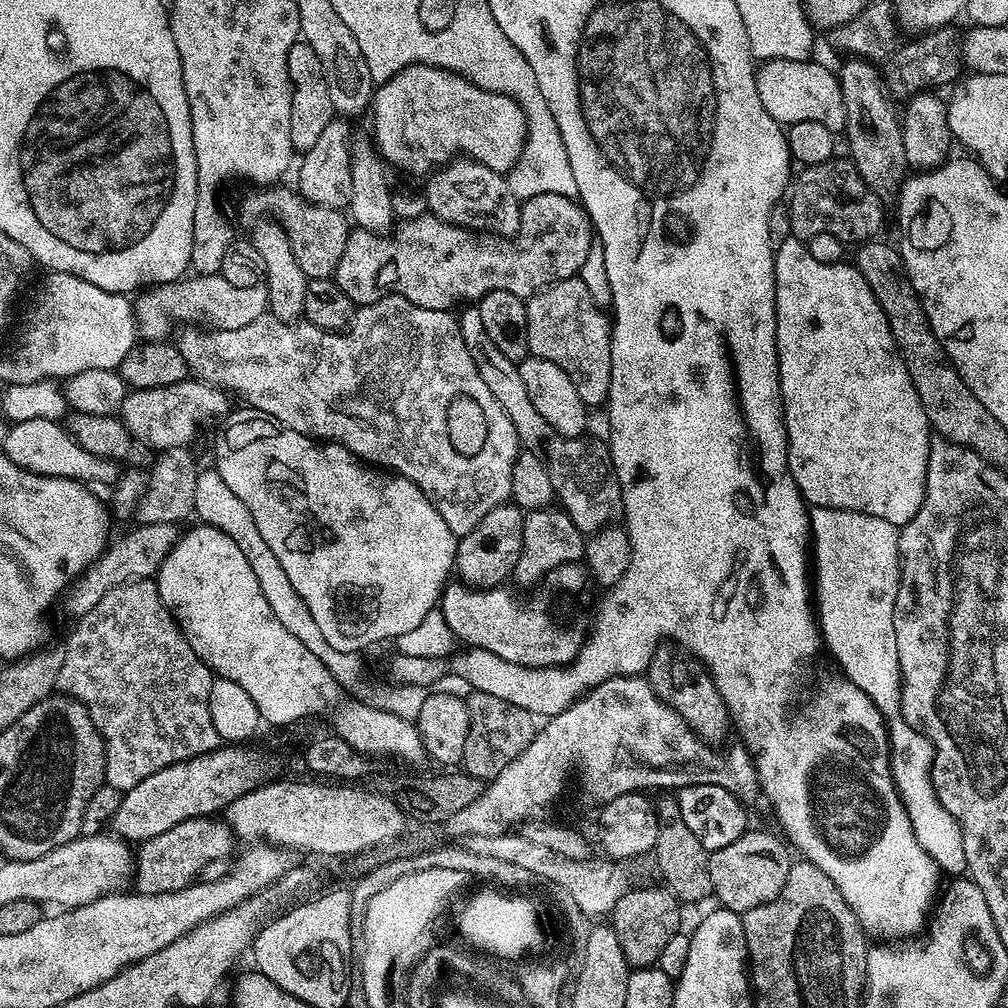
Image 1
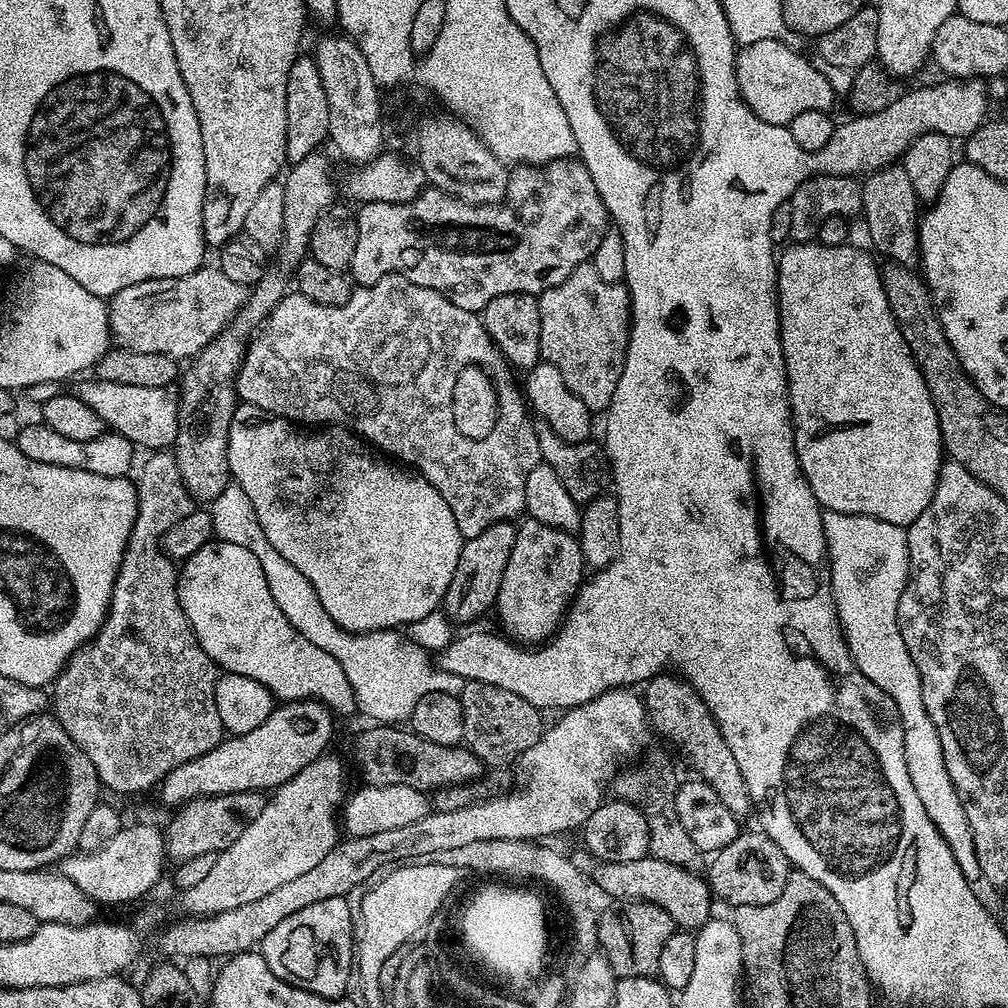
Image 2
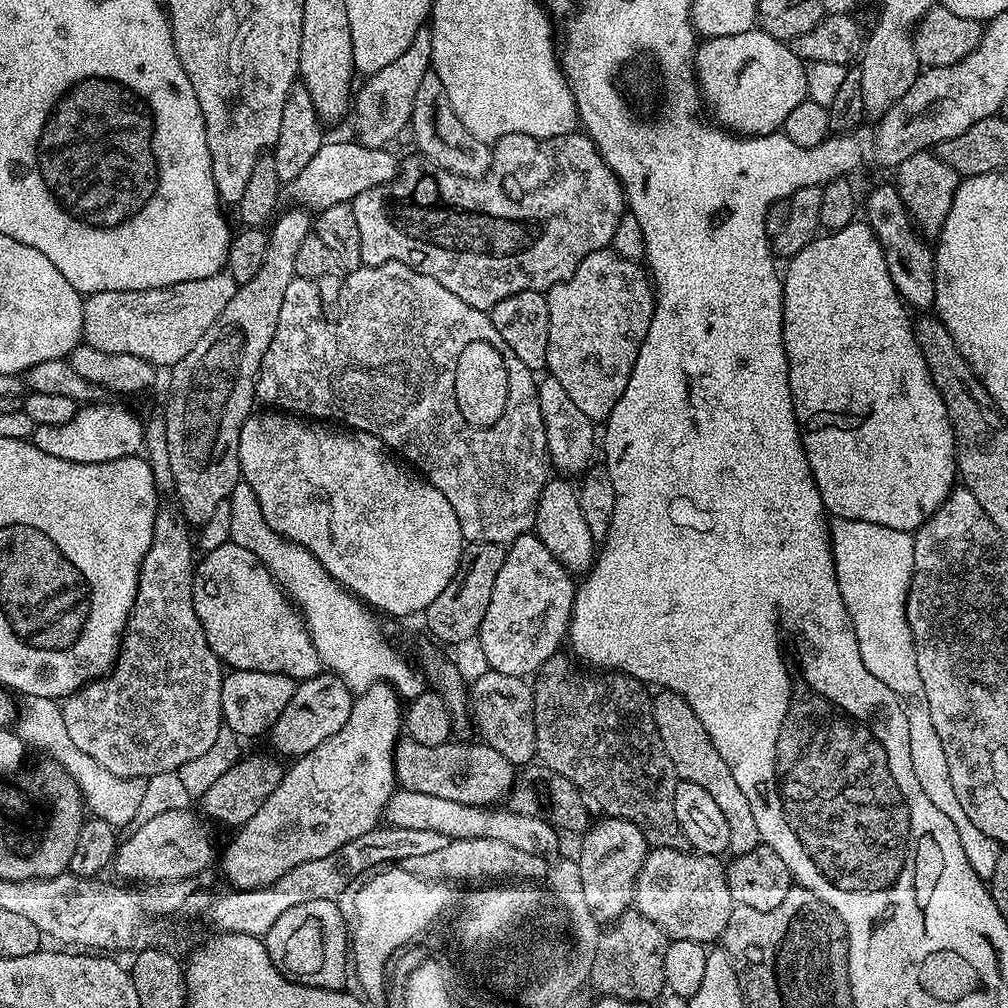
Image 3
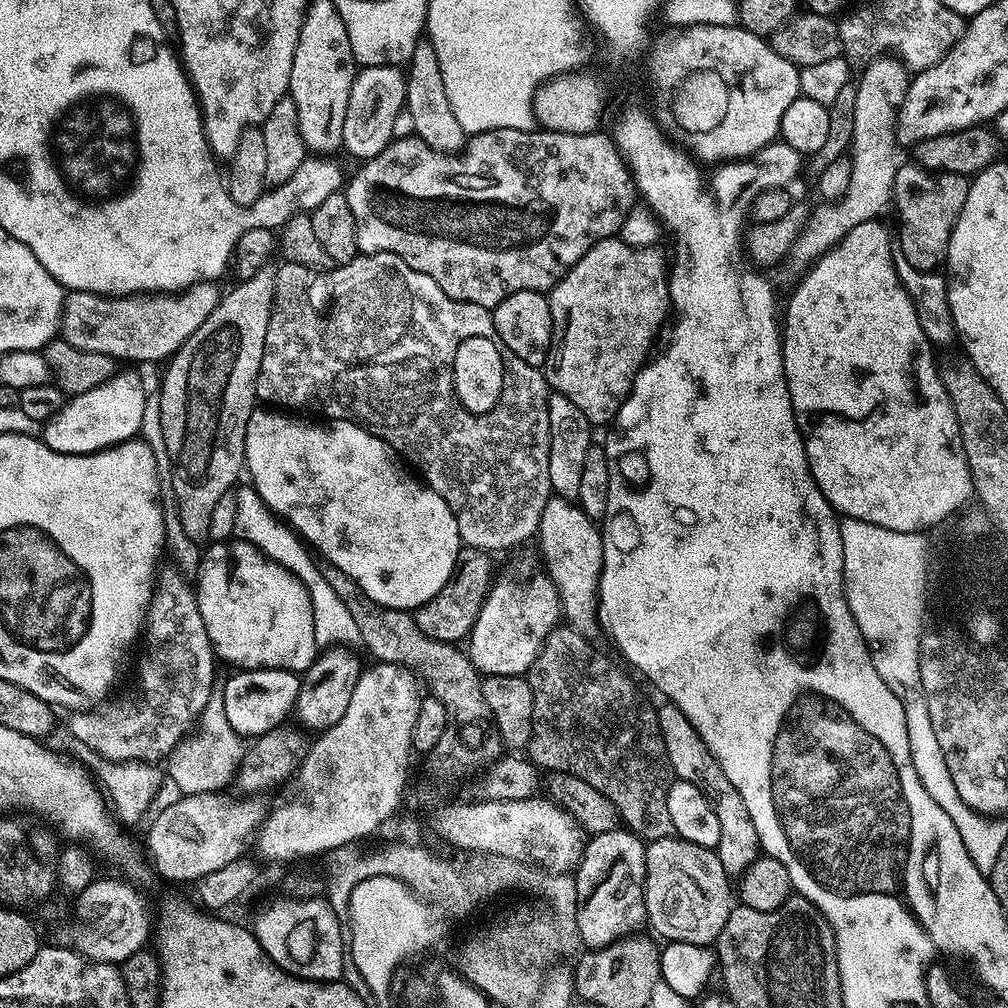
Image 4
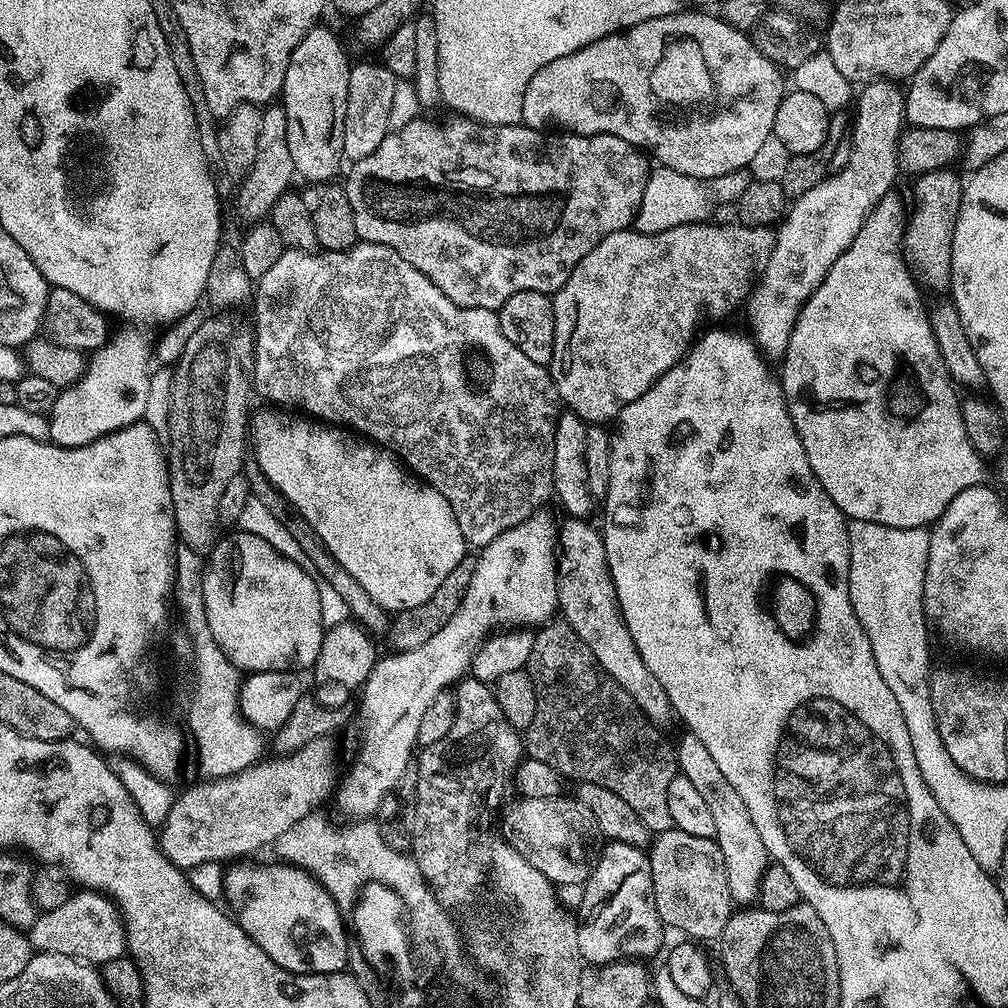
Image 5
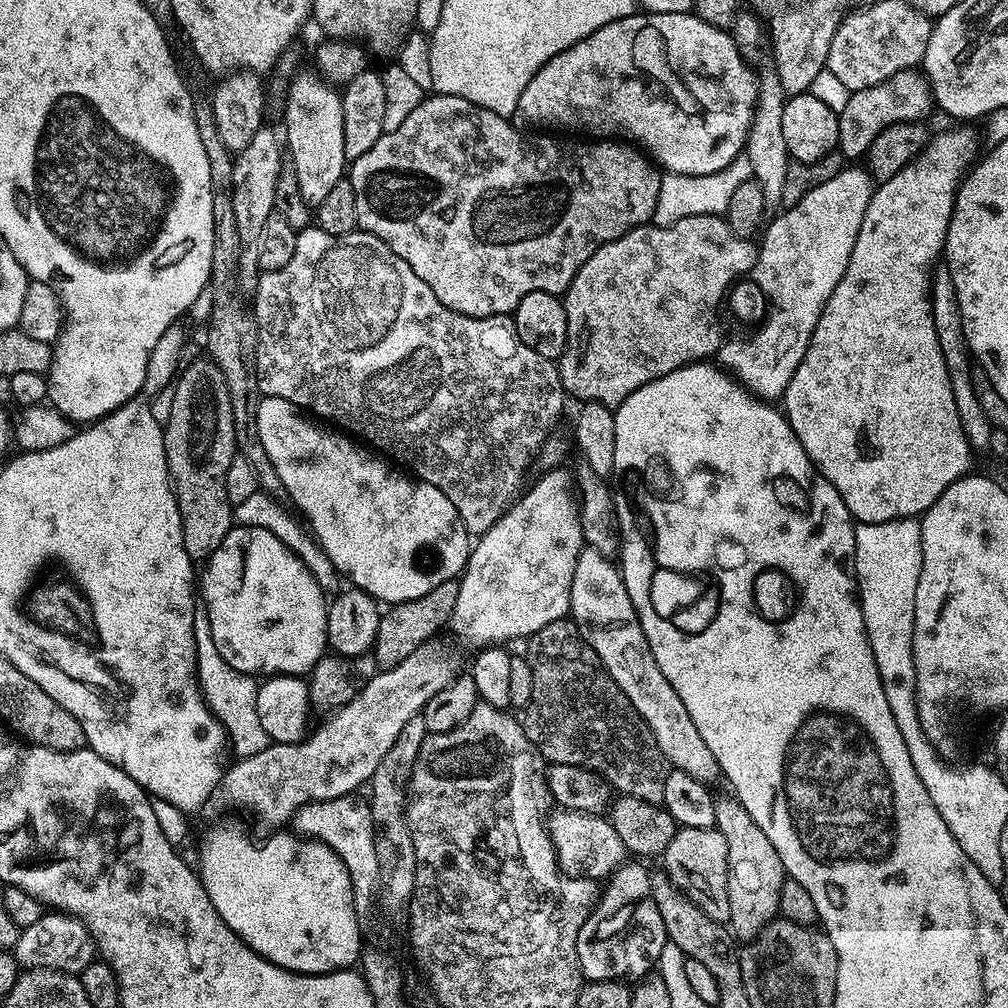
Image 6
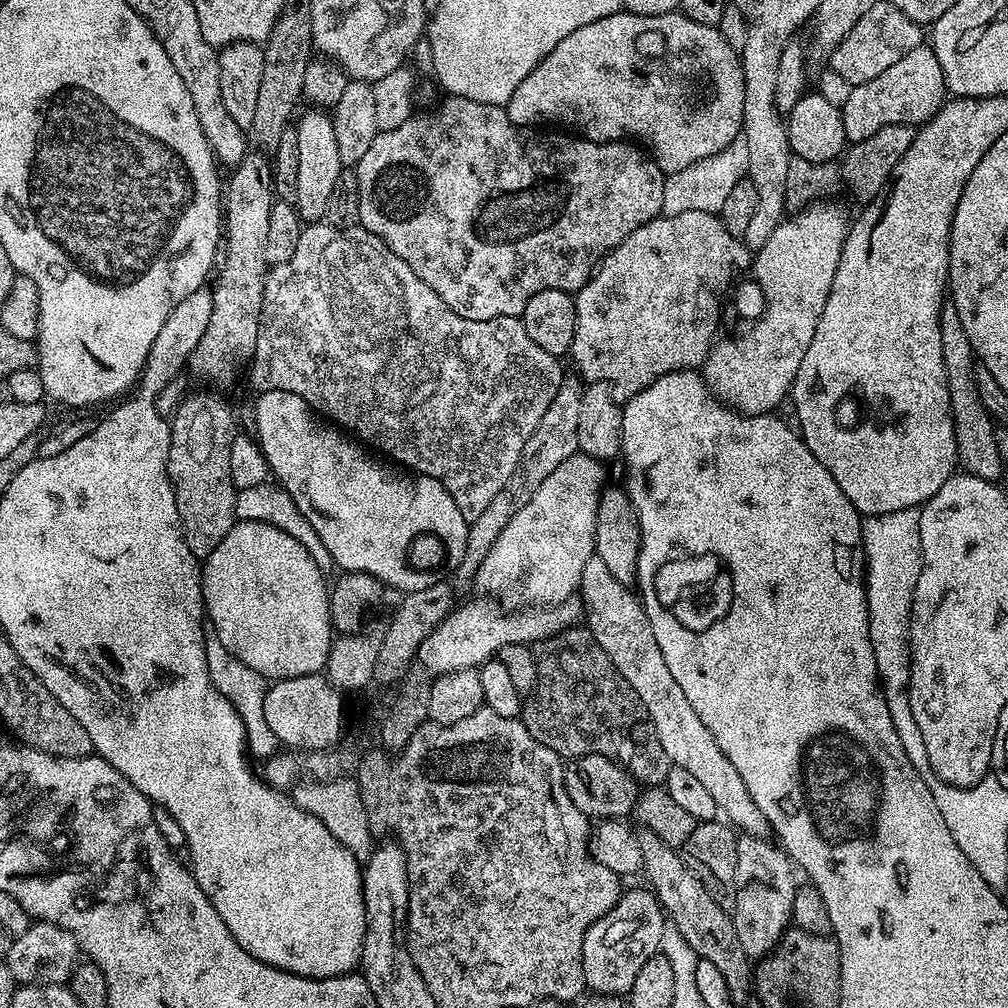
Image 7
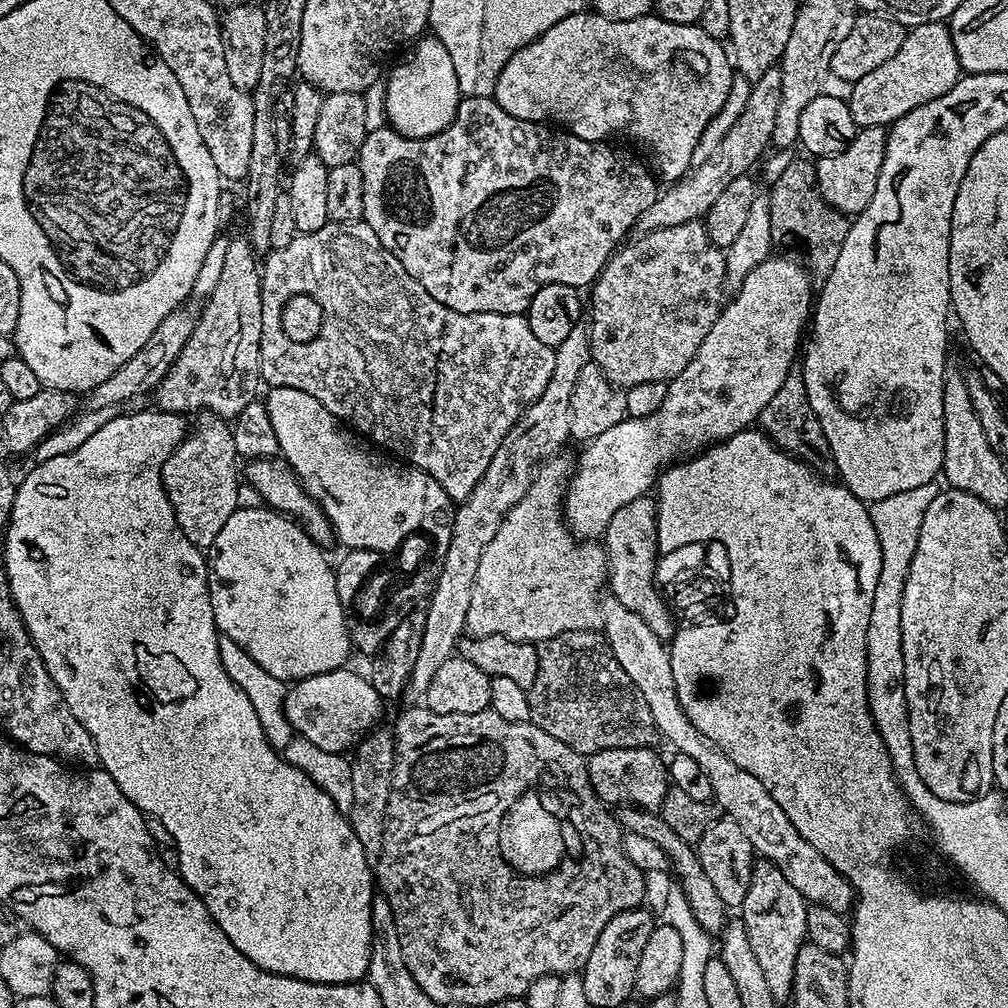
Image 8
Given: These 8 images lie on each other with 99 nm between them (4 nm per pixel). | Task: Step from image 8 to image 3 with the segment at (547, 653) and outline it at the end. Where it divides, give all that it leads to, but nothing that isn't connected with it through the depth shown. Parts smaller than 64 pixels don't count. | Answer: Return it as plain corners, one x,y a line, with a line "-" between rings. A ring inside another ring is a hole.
557,654
548,659
541,666
540,671
535,673
532,697
534,698
534,730
536,731
536,760
544,764
550,770
562,774
562,778
570,778
574,786
578,786
581,792
593,805
601,808
605,817
613,816
634,822
638,830
646,838
646,842
652,848
688,848
686,834
682,834
682,826
678,826
678,818
674,814
674,790
678,783
678,777
674,770
674,762
670,762
670,754
666,754
666,746
658,734
658,726
654,726
654,714
652,713
653,697
649,689
637,677
628,676
622,670
608,670
603,674
593,674
591,671
579,672
576,669
577,661
571,655

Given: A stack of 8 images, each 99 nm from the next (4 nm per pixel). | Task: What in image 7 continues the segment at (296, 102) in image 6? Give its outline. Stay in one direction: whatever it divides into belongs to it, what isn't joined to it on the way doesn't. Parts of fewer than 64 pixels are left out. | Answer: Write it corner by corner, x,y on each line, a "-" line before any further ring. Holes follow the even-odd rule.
324,110
310,111
314,112
301,111
294,124
298,134
299,153
298,186
294,205
301,221
320,222
324,220
326,205
330,203
330,194
334,191
334,182
338,182
342,165
338,158
338,142
334,138
331,115

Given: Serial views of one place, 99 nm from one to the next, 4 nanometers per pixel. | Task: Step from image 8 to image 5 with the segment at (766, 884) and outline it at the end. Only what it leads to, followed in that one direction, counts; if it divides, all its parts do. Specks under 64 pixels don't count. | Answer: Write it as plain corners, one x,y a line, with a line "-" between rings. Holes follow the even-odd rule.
684,734
675,749
679,775
690,778
714,818
714,839
726,862
726,882
730,886
733,905
755,905
760,899
760,883
768,869
770,857
766,842
762,842
762,834
758,834
758,826
754,826
754,818
750,818
750,810
746,810
746,802
742,802
738,790
730,786
726,774
718,770
714,754
710,754
710,750
702,746
697,736

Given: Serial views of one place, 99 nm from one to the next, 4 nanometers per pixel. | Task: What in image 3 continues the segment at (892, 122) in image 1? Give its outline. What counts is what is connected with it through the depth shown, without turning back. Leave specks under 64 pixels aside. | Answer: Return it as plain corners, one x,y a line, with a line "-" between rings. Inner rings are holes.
895,183
880,184
868,196
868,217
866,223
871,228
872,233
878,238
882,246
882,254
886,258
886,270
890,270
890,278
894,282
896,292
904,301
909,309
928,310
936,303
936,262
934,252
931,247
928,248
925,237
921,235
915,224
912,223
912,215
906,210
906,202
898,194

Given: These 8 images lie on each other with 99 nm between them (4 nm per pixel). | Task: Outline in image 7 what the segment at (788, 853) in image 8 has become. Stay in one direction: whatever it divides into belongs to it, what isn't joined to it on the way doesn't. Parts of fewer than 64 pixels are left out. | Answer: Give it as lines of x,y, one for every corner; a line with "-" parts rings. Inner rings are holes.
593,555
582,569
578,585
587,628
594,634
598,646
606,650
610,662
614,662
622,678
626,678
634,694
638,694
642,706
654,722
654,730
658,730
658,742
662,742
662,750
666,750
666,758
670,758
672,765
689,772
714,797
717,809
733,829
741,830
747,836
767,837
770,829
766,814
758,810
754,798
746,790
742,774
738,774
738,770
734,770
734,762
722,754
722,746
714,742
714,734
706,730
706,722
694,714
690,698
686,698
686,694
682,694
682,686
674,682
674,674
670,674
666,658
662,658
662,650
658,650
654,630
650,630
648,613
641,597
632,591
629,585
618,582
618,578
610,574
602,558

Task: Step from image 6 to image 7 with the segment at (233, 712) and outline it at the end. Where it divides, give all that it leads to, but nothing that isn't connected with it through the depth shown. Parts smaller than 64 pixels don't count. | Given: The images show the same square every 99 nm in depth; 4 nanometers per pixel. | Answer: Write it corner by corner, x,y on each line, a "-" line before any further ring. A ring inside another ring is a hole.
216,632
205,633
207,672
211,682
219,693
222,694
234,706
236,713
242,718
244,731
247,734
249,753
260,760
277,755
281,747
280,740
274,734
274,730
266,724
265,698
270,687
269,681
256,670
251,670
244,662
234,658
219,641

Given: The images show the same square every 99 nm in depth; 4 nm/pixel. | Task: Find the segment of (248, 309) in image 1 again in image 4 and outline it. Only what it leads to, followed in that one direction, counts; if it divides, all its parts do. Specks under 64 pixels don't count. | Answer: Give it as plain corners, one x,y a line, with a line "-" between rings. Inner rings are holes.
201,282
175,294
133,294
131,296
100,296
97,292
69,291
64,297
58,332
63,340
70,342
70,346
78,346
78,350
94,350
98,354
106,354
117,362
123,362
123,360
161,360
161,362
164,362
182,347
186,338
190,338
190,334
194,334
194,330
198,330
198,326
202,326
202,322
206,322
210,318
214,306
220,301
222,295
221,289
218,290
216,287
215,283

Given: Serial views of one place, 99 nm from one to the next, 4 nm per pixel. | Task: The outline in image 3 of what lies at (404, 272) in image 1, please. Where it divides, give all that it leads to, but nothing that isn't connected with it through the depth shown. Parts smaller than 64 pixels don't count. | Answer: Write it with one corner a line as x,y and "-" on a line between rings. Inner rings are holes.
577,130
565,136
554,138
530,138
528,134
506,134
491,145
492,167
479,179
468,179
465,176
448,172
439,168
431,160
417,158
408,160
399,165
395,178
388,184
374,186
362,194
358,194
351,200
354,210
354,219
358,222
358,234
362,234
362,258
361,265
373,268
379,264
385,264
391,260
397,260
399,264
405,264
414,269
418,274
426,274
426,278
434,278
434,282
446,286
450,294
458,294
462,302
474,306
478,310
488,312
502,298
510,298
510,294
519,292
543,292
556,284
560,284
566,278
578,270
582,258
586,258
595,252
605,251
611,245
614,238
614,230
618,230
618,222
626,214
626,201
624,188
619,178
610,170
608,163
602,158
598,146
583,131

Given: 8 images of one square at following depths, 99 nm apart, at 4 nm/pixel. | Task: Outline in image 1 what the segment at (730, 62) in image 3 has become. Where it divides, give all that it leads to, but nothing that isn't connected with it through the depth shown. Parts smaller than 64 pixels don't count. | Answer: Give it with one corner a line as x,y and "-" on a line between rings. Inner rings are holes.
812,58
763,61
754,76
760,107
780,126
794,122
822,122
822,126
826,126
830,131
843,133
846,106
842,102
839,75
833,69
831,72
826,65
815,64
814,61

